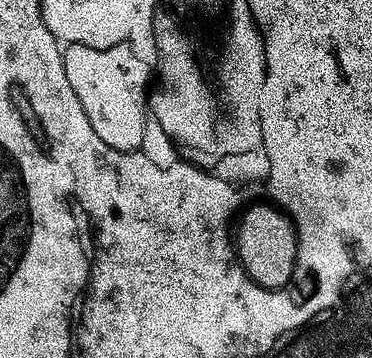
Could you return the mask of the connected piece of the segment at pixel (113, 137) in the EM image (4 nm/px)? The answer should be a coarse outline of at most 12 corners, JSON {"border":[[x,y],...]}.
{"border":[[129,44],[64,49],[70,87],[107,146],[139,152],[153,68]]}

